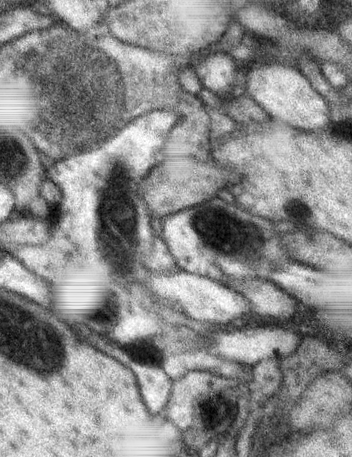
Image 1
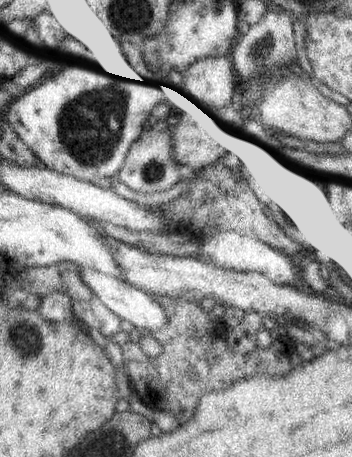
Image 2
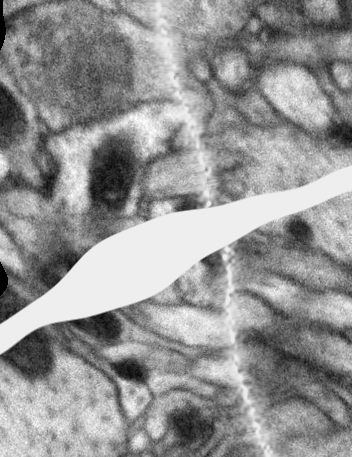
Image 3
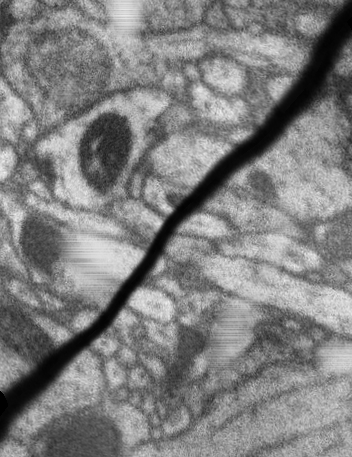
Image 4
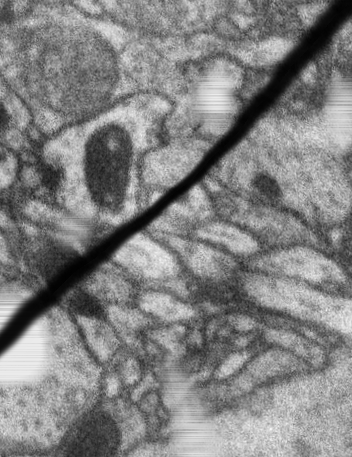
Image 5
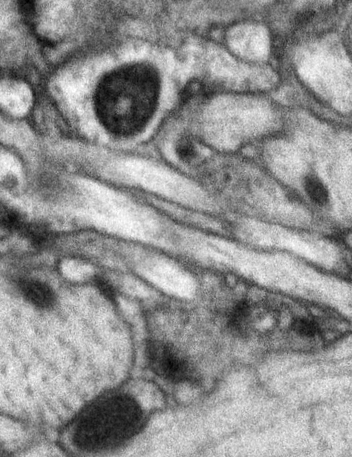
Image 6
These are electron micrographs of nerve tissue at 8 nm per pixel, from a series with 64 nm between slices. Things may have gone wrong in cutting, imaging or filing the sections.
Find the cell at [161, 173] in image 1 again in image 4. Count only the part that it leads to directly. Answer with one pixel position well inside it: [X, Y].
[188, 160]

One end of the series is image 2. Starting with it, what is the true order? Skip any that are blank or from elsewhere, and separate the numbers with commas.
2, 6, 4, 5, 3, 1

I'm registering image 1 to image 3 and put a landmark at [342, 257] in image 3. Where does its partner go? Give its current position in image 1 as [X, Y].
[350, 238]

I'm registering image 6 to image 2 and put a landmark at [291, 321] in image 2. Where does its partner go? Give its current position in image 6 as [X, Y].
[312, 301]

